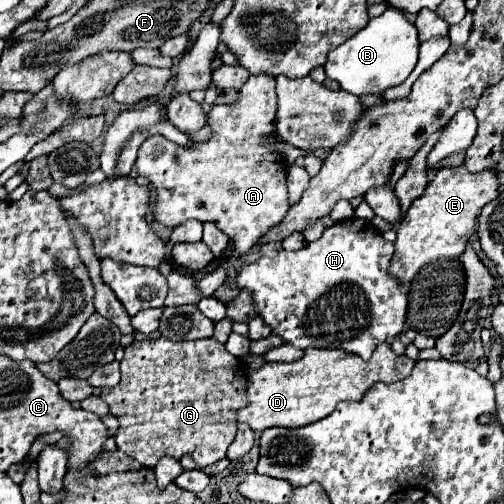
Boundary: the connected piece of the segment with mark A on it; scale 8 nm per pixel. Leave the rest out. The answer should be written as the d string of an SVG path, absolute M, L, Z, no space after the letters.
M252 75L244 87L238 91L238 99L230 105L212 105L206 115L206 123L212 127L210 139L202 143L194 143L192 147L182 147L168 141L162 135L154 135L146 139L140 147L140 155L136 161L138 173L148 177L152 187L158 193L154 217L158 223L168 227L178 227L188 219L196 219L200 223L216 223L220 231L224 231L235 253L243 255L252 249L260 237L272 229L272 225L284 219L290 208L286 184L286 159L274 151L272 145L266 145L266 139L278 139L276 135L276 91L274 79L270 75Z

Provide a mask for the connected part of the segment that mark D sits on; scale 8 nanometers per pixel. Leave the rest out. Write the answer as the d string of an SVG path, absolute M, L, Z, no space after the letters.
M380 343L376 347L372 359L364 361L354 353L342 349L308 349L300 361L294 363L266 363L262 369L252 371L248 375L248 401L250 405L238 411L238 423L248 423L254 431L264 431L268 427L288 427L298 429L328 417L340 401L360 401L364 393L378 381L382 383L396 383L410 375L416 361L408 359L406 355L396 355L388 343Z

